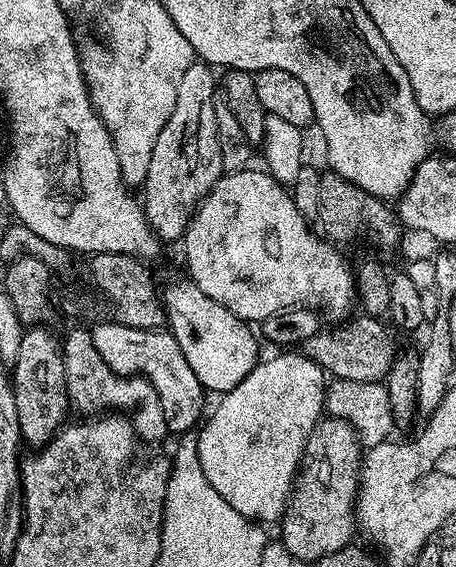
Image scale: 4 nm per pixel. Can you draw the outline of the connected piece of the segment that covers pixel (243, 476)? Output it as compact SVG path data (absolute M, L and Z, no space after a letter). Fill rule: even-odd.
M295 349L275 354L279 355L256 363L255 368L232 391L226 392L220 398L223 400L216 405L211 420L209 415L197 431L197 457L205 477L209 477L209 485L213 485L213 489L217 489L217 493L221 493L221 497L225 497L225 501L237 509L237 513L260 525L282 520L287 501L291 498L295 475L299 471L305 441L309 441L313 425L317 425L325 411L323 368Z

